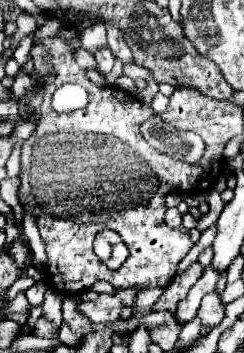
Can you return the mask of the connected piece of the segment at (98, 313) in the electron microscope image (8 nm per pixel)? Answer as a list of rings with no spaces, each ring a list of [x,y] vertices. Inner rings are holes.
[[[128,286],[128,288],[116,288],[114,294],[94,294],[94,292],[82,292],[80,298],[76,296],[76,304],[82,314],[86,314],[92,322],[100,324],[112,324],[120,318],[120,312],[124,306],[134,308],[136,294],[140,292],[140,286]]]

